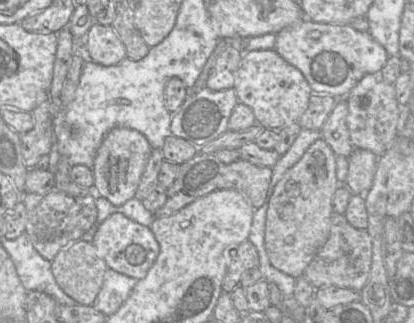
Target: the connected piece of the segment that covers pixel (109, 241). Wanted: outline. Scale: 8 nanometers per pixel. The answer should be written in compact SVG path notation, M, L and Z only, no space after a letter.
M113 213L100 224L92 244L110 269L138 280L146 277L160 252L159 243L150 227L135 222L122 213Z

